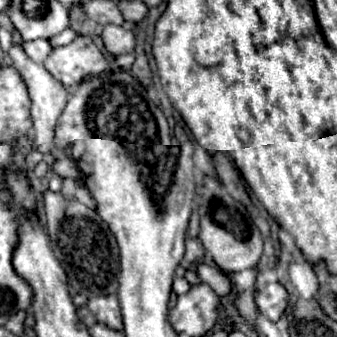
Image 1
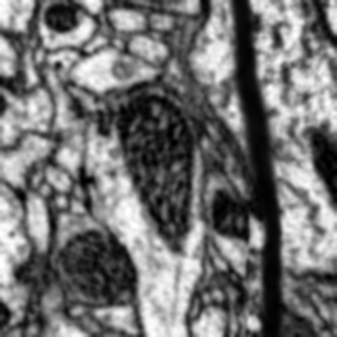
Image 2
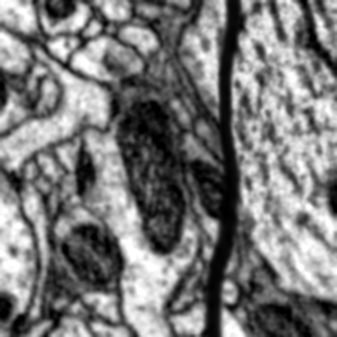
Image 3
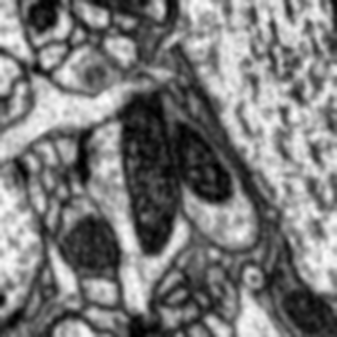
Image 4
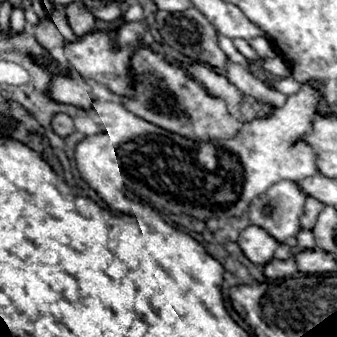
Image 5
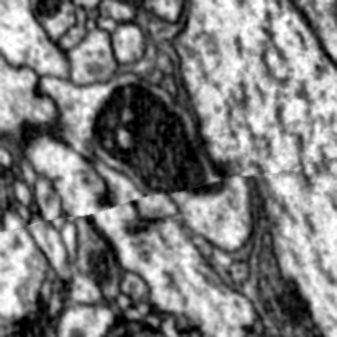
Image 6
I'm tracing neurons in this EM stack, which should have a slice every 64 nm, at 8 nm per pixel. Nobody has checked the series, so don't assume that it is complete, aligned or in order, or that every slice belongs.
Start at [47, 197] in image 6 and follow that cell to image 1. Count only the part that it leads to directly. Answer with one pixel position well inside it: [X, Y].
[49, 98]

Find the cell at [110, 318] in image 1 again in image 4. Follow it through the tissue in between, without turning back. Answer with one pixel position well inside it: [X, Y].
[104, 291]

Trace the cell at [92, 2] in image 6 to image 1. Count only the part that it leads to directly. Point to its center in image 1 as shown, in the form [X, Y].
[103, 10]

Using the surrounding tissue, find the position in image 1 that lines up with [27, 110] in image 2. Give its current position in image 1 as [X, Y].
[8, 98]

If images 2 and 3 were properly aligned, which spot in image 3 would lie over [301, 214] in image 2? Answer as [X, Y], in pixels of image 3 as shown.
[296, 226]

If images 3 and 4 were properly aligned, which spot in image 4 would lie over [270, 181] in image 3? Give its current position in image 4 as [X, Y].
[304, 170]

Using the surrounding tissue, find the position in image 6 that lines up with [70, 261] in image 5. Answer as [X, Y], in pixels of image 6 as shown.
[288, 161]

